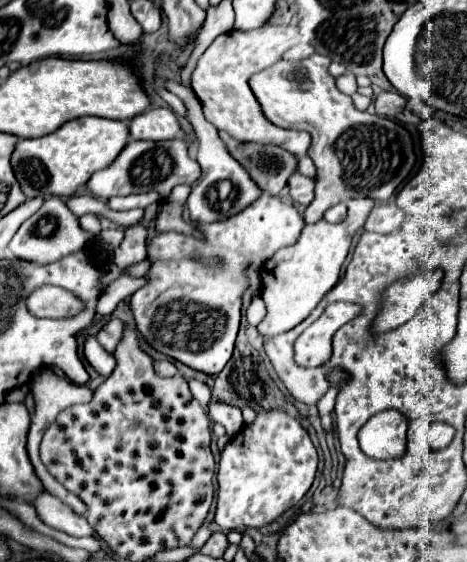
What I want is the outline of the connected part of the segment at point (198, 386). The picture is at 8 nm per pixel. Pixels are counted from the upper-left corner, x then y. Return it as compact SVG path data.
M189 380L189 390L193 392L193 396L201 402L201 406L207 406L209 404L209 398L211 398L211 388L199 380Z

